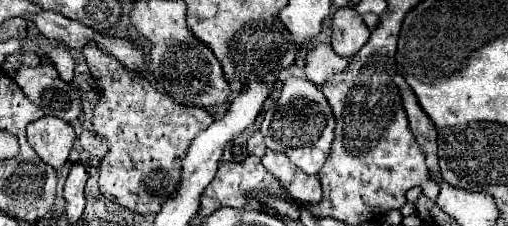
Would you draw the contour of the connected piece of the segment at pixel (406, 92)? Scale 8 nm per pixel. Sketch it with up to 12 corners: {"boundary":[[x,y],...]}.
{"boundary":[[401,76],[409,128],[425,152],[429,174],[441,182],[437,166],[437,126],[419,108],[415,92]]}

